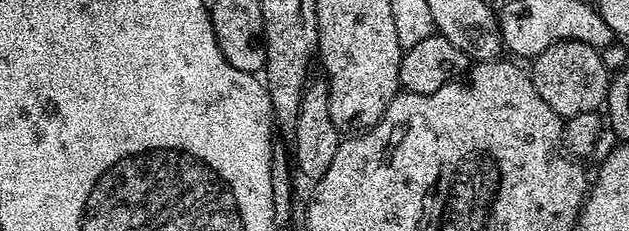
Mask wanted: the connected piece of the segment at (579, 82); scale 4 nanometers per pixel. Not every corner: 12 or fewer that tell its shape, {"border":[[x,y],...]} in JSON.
{"border":[[559,41],[530,62],[537,95],[564,119],[604,108],[604,54]]}

